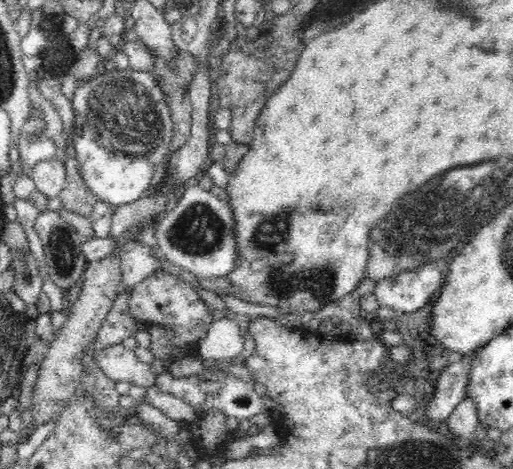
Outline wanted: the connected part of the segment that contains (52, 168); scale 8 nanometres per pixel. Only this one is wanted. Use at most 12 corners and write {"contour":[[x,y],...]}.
{"contour":[[59,156],[34,166],[30,178],[48,200],[65,188],[65,162]]}

